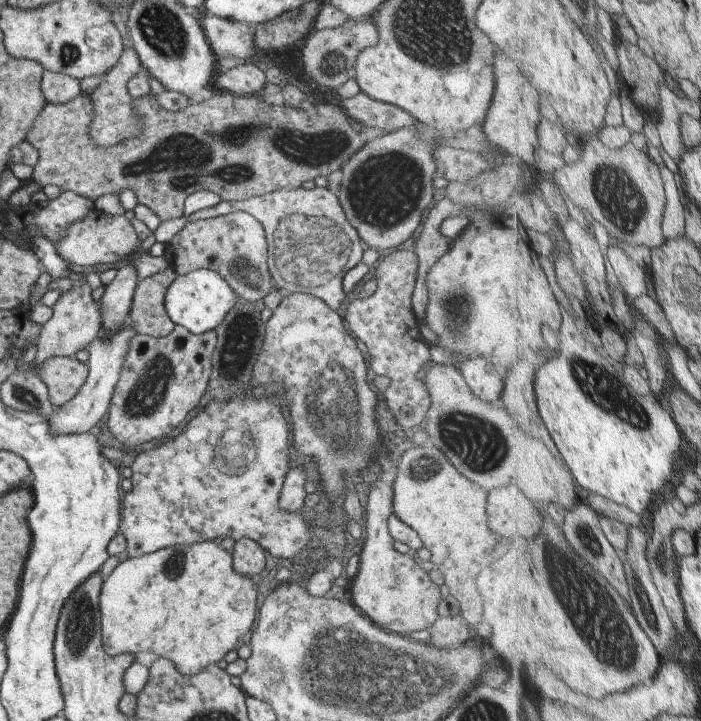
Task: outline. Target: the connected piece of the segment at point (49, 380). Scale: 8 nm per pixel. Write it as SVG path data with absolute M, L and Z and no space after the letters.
M52 357L39 366L37 376L47 385L48 399L52 405L62 407L85 384L88 368L76 357Z

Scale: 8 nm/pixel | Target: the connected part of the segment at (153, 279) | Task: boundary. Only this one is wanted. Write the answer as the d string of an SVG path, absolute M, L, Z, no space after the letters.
M169 268L162 273L139 279L129 317L140 335L161 338L170 335L176 325L165 310L165 295L177 275Z

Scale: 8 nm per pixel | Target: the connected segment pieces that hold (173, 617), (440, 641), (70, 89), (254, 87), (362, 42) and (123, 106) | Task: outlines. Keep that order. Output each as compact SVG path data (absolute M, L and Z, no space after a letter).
M201 541L160 551L120 563L103 582L99 606L103 648L108 655L150 652L170 660L182 675L196 675L210 664L224 659L256 620L258 580L238 574L228 550L212 541Z
M460 615L439 617L428 631L432 636L430 643L442 651L462 646L470 637L468 624Z
M46 71L42 76L41 90L47 103L66 103L82 94L80 81L53 71Z
M243 63L220 73L216 78L216 91L229 91L239 96L258 95L264 91L265 74L254 64Z
M373 17L359 21L349 18L342 26L334 29L313 30L300 44L305 74L324 92L340 89L351 77L355 77L357 55L366 48L376 46L378 36Z
M127 45L118 63L105 75L101 84L89 96L93 103L93 122L91 139L101 147L112 147L130 139L141 131L141 123L133 114L133 100L127 90L129 81L141 72L141 63L137 52Z

